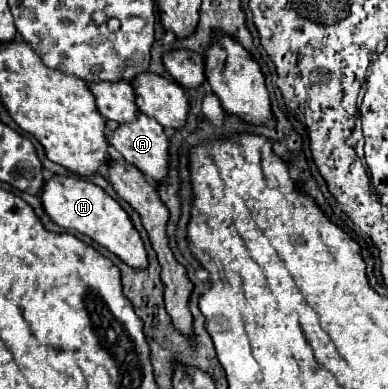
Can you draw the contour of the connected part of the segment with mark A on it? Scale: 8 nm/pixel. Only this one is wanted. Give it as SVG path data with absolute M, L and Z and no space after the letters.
M139 113L139 117L135 121L123 123L115 133L111 133L109 141L131 165L135 165L143 175L147 175L155 183L163 183L167 179L167 173L169 173L169 139L167 139L163 127L155 119Z

